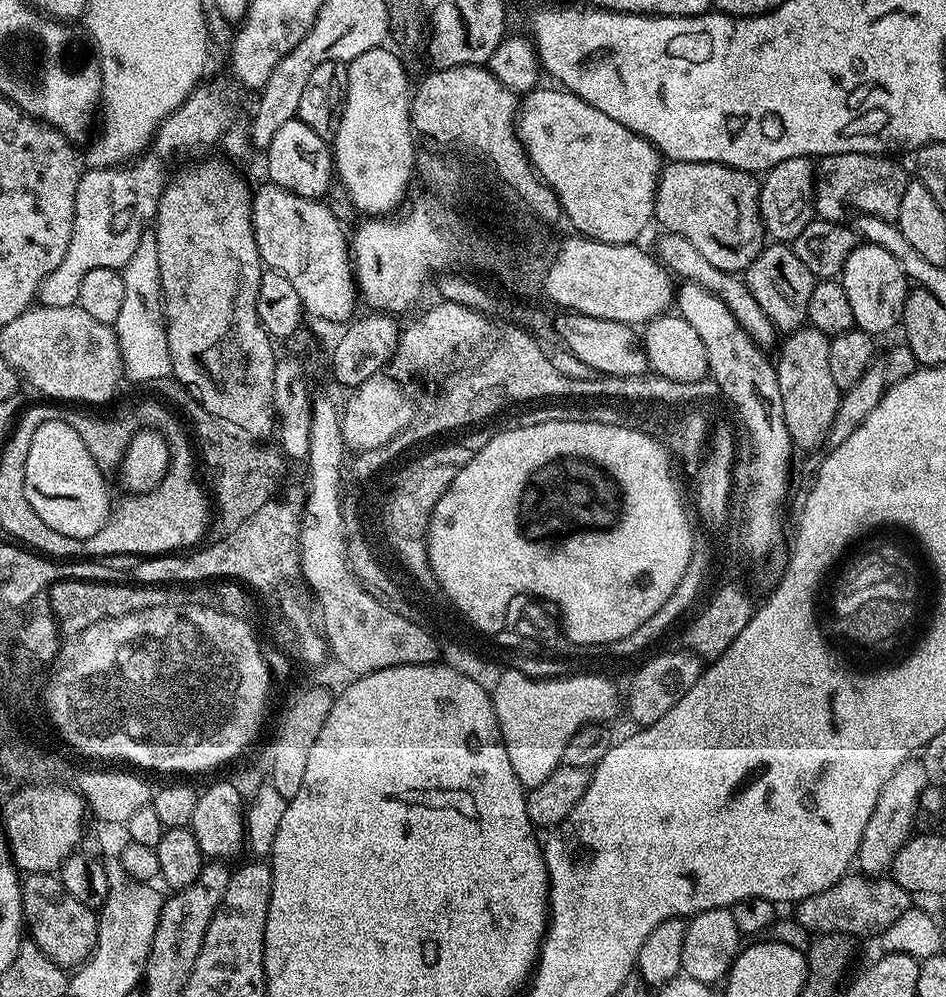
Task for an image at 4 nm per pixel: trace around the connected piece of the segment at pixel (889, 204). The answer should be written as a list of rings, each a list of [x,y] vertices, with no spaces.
[[[843,152],[819,157],[814,168],[815,215],[821,220],[840,222],[845,219],[844,208],[853,208],[853,213],[859,215],[895,221],[910,176],[904,173],[902,165],[892,160],[895,159],[870,152]]]

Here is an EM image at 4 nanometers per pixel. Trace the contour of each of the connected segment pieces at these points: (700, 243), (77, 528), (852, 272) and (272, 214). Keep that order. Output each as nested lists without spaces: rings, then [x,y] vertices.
[[[677,160],[665,163],[660,169],[652,211],[655,223],[660,223],[664,232],[686,238],[710,266],[723,272],[744,273],[766,246],[764,224],[760,221],[760,180],[753,173],[725,164]]]
[[[67,419],[47,420],[34,430],[34,438],[30,442],[30,450],[26,454],[26,474],[24,475],[24,493],[34,506],[34,514],[50,526],[50,530],[58,530],[58,534],[66,534],[66,538],[85,540],[98,530],[102,530],[104,523],[114,507],[114,499],[108,493],[108,484],[104,481],[105,473],[96,465],[90,450],[86,450],[86,442],[78,438]]]
[[[867,242],[857,243],[856,249],[846,258],[844,271],[838,277],[850,298],[850,310],[854,310],[854,325],[861,332],[869,332],[880,338],[883,332],[899,325],[904,318],[904,303],[910,291],[910,281],[904,275],[899,262],[882,246]]]
[[[264,182],[260,189],[255,189],[252,198],[252,221],[261,261],[271,271],[286,274],[286,279],[294,285],[298,298],[302,298],[302,306],[309,317],[317,316],[320,320],[343,325],[357,315],[358,289],[354,260],[350,255],[350,240],[346,235],[345,225],[338,218],[334,218],[334,214],[330,214],[327,203],[302,198],[276,184]]]

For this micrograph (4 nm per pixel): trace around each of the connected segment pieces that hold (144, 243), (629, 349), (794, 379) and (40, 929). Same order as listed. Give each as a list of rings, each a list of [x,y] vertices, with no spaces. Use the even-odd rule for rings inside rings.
[[[145,231],[144,237],[138,242],[138,250],[130,254],[130,262],[124,264],[120,277],[123,287],[122,307],[114,325],[116,347],[120,350],[120,364],[127,379],[129,376],[137,385],[146,386],[146,378],[154,382],[154,340],[162,340],[162,330],[166,323],[155,231]]]
[[[565,311],[556,314],[552,320],[552,328],[561,340],[560,344],[572,353],[579,362],[585,364],[593,373],[605,376],[642,376],[649,371],[648,359],[638,347],[636,336],[629,325],[602,318],[590,318],[581,312]],[[641,368],[642,370],[638,370]]]
[[[805,326],[797,332],[787,333],[783,340],[779,345],[780,357],[775,357],[774,363],[778,390],[782,390],[786,430],[797,449],[816,448],[829,439],[842,395],[842,389],[830,374],[830,337],[817,328]]]
[[[51,872],[27,873],[20,885],[20,893],[27,935],[42,950],[42,954],[65,970],[84,964],[96,948],[97,913],[70,898],[59,875]]]

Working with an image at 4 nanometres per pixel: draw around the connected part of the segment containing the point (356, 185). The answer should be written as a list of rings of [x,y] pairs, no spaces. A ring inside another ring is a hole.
[[[382,48],[366,50],[366,54],[358,54],[358,58],[348,61],[348,92],[344,95],[344,108],[340,111],[340,125],[336,128],[336,139],[334,141],[334,172],[339,183],[348,191],[354,202],[357,213],[368,218],[380,218],[385,214],[392,214],[397,211],[396,207],[404,200],[404,191],[408,183],[414,180],[414,169],[416,167],[416,155],[418,146],[412,141],[414,129],[412,126],[412,101],[410,99],[410,84],[408,88],[408,72],[404,69],[405,61]]]

